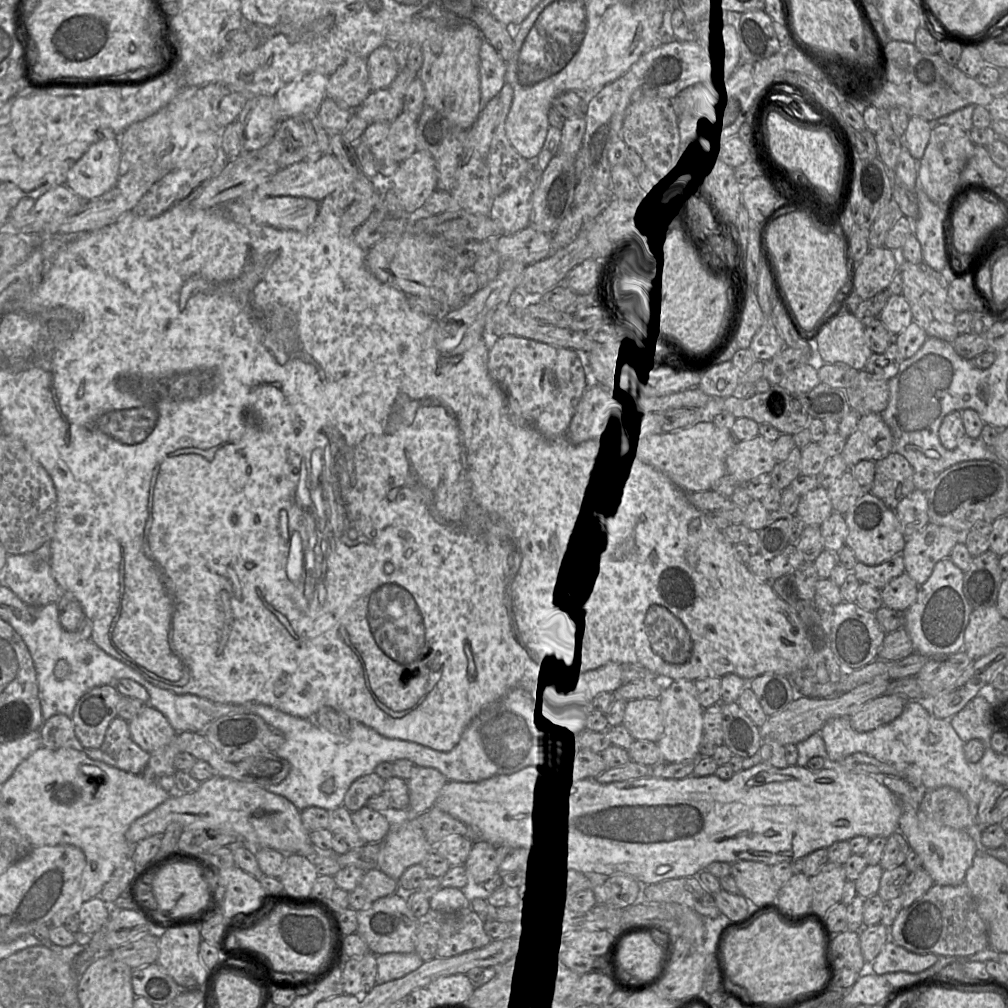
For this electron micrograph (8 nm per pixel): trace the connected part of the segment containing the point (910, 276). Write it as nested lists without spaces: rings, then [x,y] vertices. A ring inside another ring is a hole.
[[[902,260],[898,266],[903,282],[902,296],[910,305],[913,321],[916,322],[928,337],[953,342],[959,335],[954,324],[957,311],[949,302],[947,279],[939,272],[923,263],[911,263]]]

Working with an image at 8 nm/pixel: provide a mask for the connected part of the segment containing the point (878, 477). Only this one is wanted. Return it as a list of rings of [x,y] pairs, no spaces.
[[[891,452],[884,459],[875,462],[875,475],[870,493],[879,498],[888,508],[895,510],[904,498],[916,490],[913,481],[914,473],[914,468],[904,456]]]

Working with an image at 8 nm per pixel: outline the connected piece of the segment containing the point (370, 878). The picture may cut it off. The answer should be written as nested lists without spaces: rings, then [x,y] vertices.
[[[379,869],[364,872],[357,887],[349,892],[349,908],[361,911],[368,908],[376,900],[395,893],[398,882]]]

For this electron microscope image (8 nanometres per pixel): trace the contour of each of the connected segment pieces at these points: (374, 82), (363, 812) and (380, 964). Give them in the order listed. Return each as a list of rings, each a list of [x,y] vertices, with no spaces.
[[[389,45],[371,52],[366,58],[366,63],[371,92],[388,88],[399,72]]]
[[[366,806],[352,812],[351,819],[364,844],[381,842],[391,829],[388,817]]]
[[[416,952],[377,955],[376,984],[399,979],[418,969],[424,961]]]

